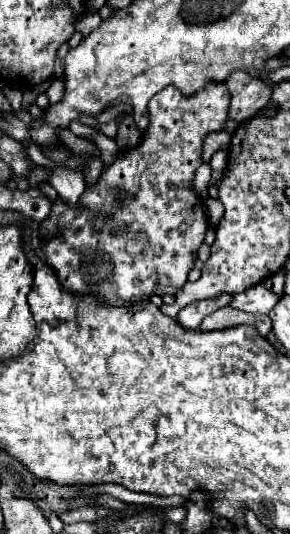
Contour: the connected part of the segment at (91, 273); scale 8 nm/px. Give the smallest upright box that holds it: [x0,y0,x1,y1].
[39,83,231,307]

